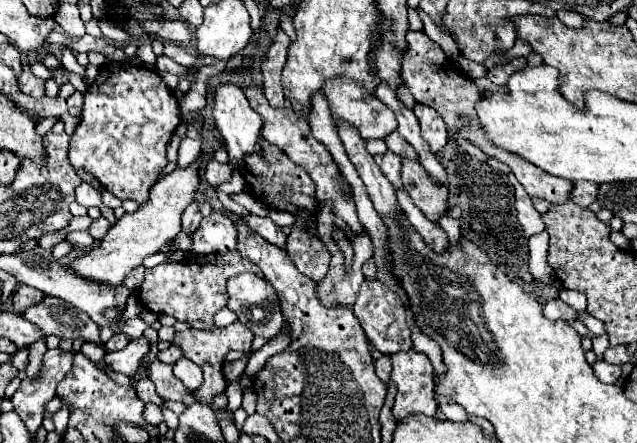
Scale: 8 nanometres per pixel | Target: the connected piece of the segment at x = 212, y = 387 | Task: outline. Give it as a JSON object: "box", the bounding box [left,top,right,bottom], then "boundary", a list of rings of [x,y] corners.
{"box":[174,322,254,404],"boundary":[[[234,322],[230,326],[224,326],[224,328],[216,328],[212,332],[202,332],[202,330],[182,330],[175,334],[174,343],[177,344],[182,352],[183,356],[186,356],[188,360],[192,360],[194,364],[198,364],[204,372],[204,384],[200,386],[200,400],[204,404],[210,404],[214,396],[218,394],[224,394],[226,390],[226,378],[222,374],[222,366],[224,366],[224,358],[230,350],[250,350],[252,346],[252,340],[254,340],[254,334],[250,330],[246,330],[240,322]]]}

